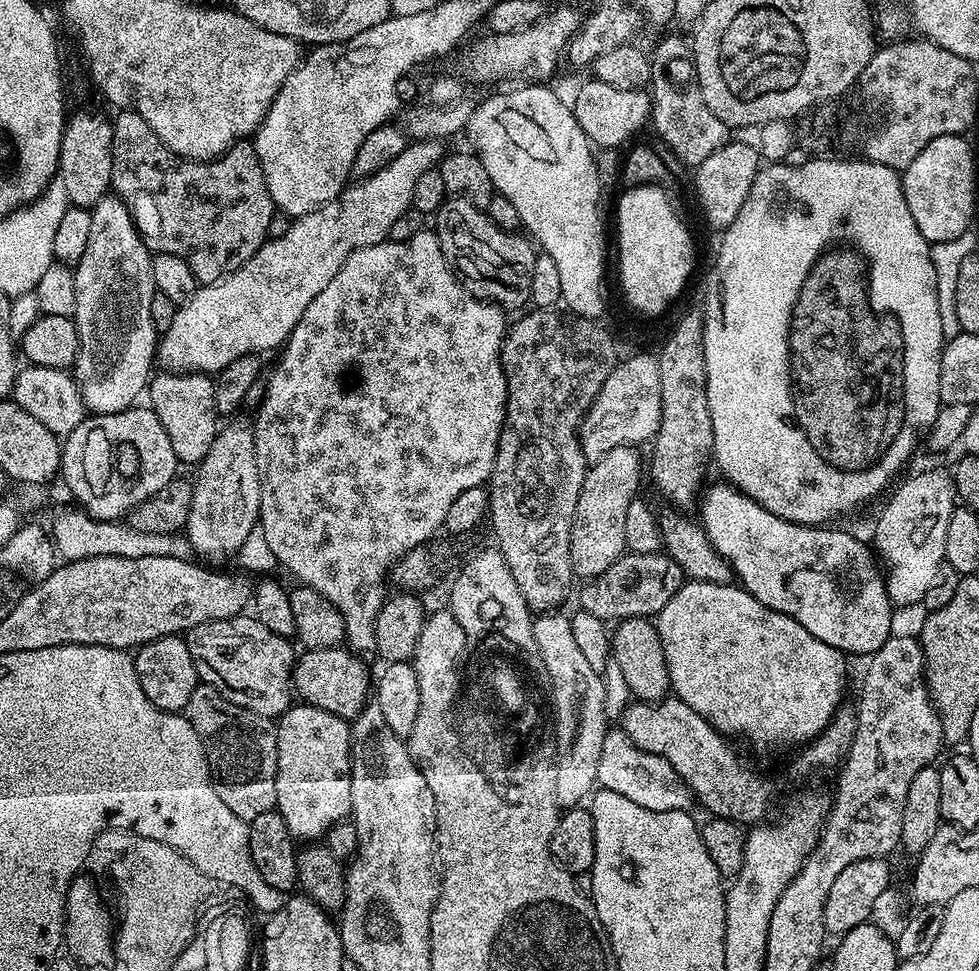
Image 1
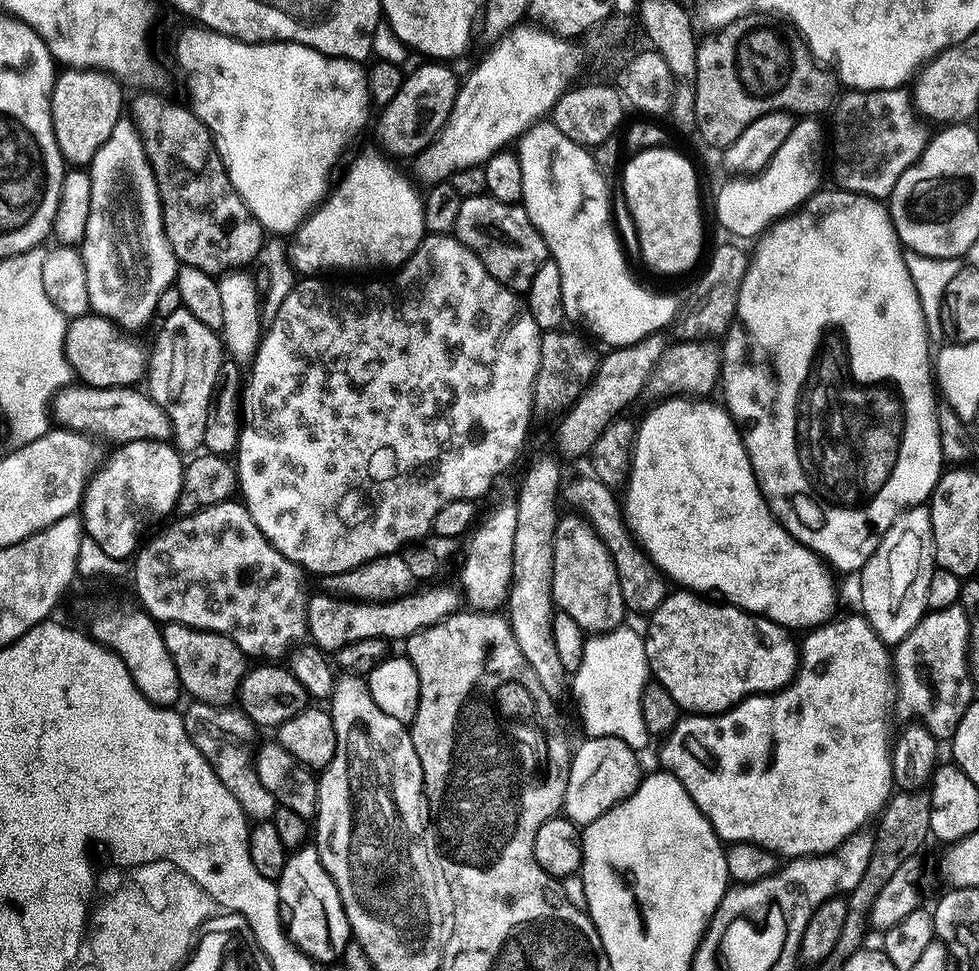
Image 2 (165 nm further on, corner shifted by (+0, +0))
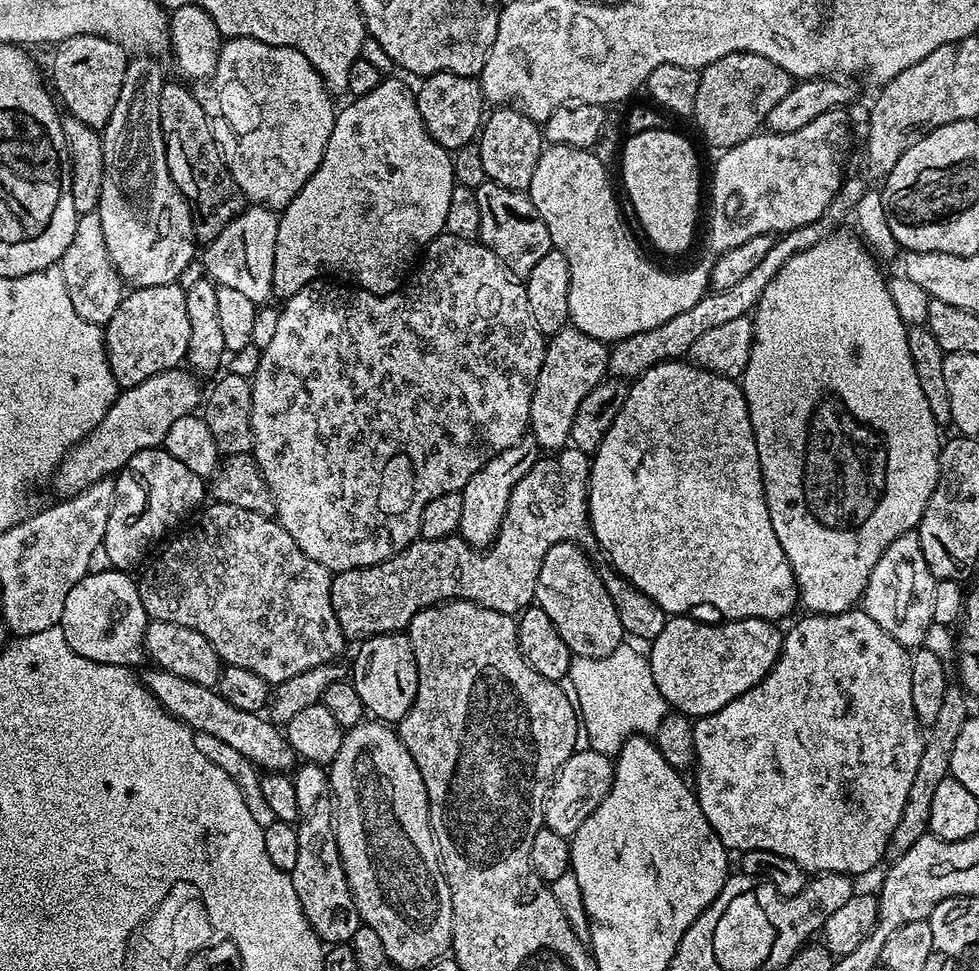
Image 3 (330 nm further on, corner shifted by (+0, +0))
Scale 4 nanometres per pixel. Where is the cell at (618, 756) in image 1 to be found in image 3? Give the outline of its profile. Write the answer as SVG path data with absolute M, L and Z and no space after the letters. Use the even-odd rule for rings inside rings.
M573 752L572 757L562 765L552 781L552 787L544 800L544 827L552 830L554 834L572 837L578 826L582 826L582 822L586 822L586 818L590 818L590 814L594 814L594 810L598 810L601 802L608 797L612 788L613 771L613 761L603 752Z

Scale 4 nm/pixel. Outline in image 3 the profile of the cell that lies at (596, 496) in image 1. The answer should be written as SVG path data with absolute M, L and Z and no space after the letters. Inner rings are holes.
M562 540L549 544L546 558L542 558L536 579L535 603L546 610L550 622L560 634L573 657L606 658L625 643L626 633L618 610L614 610L609 585L596 573L579 543Z

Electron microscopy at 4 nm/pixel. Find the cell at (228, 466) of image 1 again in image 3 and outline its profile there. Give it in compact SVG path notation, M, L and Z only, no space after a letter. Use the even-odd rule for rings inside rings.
M248 206L237 214L224 229L207 241L204 252L204 268L219 287L238 290L257 306L272 296L274 272L274 246L278 236L278 216L273 209Z

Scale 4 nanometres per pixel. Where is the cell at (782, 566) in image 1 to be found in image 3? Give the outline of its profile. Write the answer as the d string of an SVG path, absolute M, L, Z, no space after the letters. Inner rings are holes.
M683 359L667 360L631 381L626 402L622 402L622 410L618 410L618 418L614 418L610 430L606 432L606 438L602 438L590 460L588 520L592 523L591 537L600 543L600 548L608 555L609 562L624 575L621 577L638 590L642 590L642 594L649 596L666 614L688 614L693 611L691 608L709 604L714 611L721 612L724 620L780 622L792 607L797 607L796 579L782 550L782 542L778 542L778 534L774 534L770 510L766 506L762 470L758 462L758 446L754 442L754 430L746 406L744 389L735 379L721 373L707 372L706 369L697 368L695 364Z

